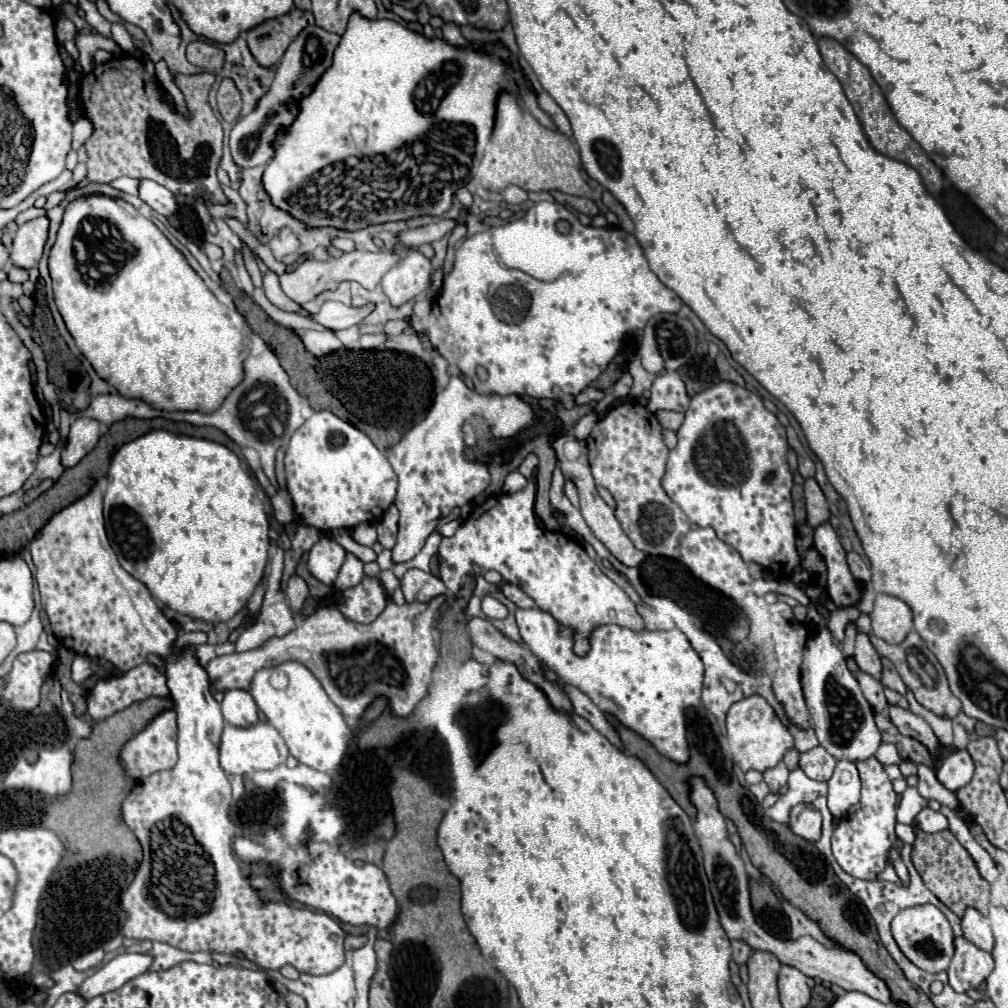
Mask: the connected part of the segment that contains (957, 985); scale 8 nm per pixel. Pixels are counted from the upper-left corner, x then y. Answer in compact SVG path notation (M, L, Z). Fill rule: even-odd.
M964 937L954 939L954 957L948 967L950 987L958 993L966 993L976 989L994 969L992 955L988 951L978 949L974 943Z

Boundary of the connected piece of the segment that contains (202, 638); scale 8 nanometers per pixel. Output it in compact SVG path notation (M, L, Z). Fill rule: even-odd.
M180 633L176 643L174 643L174 649L178 647L184 647L184 645L198 645L198 643L206 643L206 633Z

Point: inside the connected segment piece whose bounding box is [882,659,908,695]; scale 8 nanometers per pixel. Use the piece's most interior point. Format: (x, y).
(890, 678)

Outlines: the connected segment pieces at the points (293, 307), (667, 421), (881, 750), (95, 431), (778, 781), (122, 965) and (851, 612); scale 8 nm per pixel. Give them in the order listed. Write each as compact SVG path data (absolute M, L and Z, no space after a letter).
M272 271L264 273L264 291L266 291L266 297L268 297L274 305L278 305L280 309L284 309L284 311L298 311L298 313L304 313L304 311L300 309L298 303L294 303L292 299L288 299L288 297L282 293L280 283L278 283L278 275L276 275L276 273L272 273Z
M658 411L656 417L658 417L660 427L670 429L670 431L678 431L684 421L684 413L678 413L678 411Z
M882 743L882 745L878 747L876 759L878 759L882 765L890 765L890 763L896 763L896 765L898 765L898 763L902 761L900 755L898 755L898 751L896 751L896 747L890 745L890 743Z
M88 417L76 419L70 429L68 443L62 449L64 467L74 467L82 457L86 457L98 443L98 437L100 437L98 421L88 419Z
M780 761L776 769L768 769L768 771L764 773L764 781L768 783L770 791L778 791L778 789L784 787L786 781L788 781L788 767Z
M122 953L116 955L110 963L102 965L92 977L88 977L80 987L78 987L78 995L82 999L94 999L102 993L114 991L118 987L122 987L126 981L142 975L148 971L152 963L150 955L144 953Z
M846 607L846 609L836 609L832 611L826 627L830 629L832 637L834 637L834 643L840 645L844 641L844 631L848 627L848 623L856 623L856 619L860 617L860 611L858 607Z

